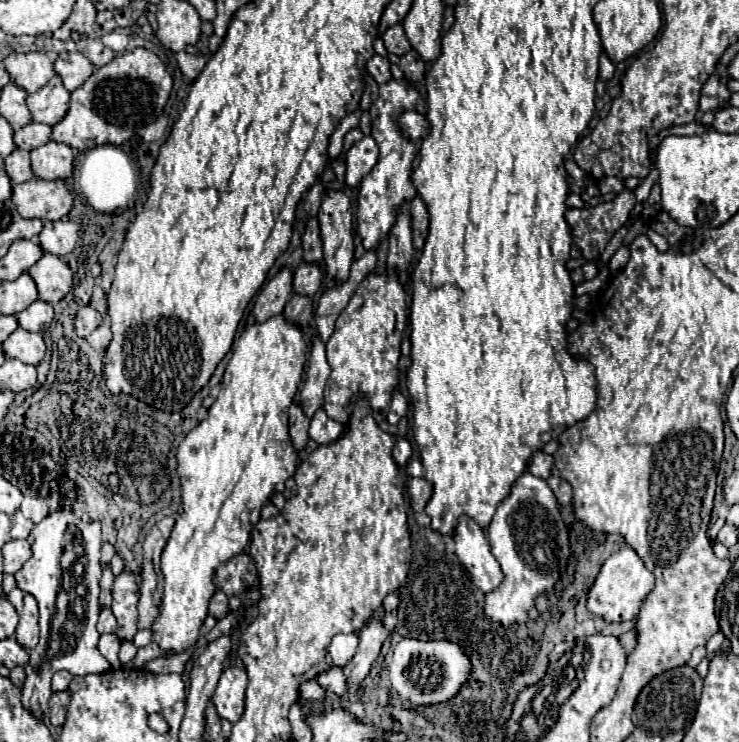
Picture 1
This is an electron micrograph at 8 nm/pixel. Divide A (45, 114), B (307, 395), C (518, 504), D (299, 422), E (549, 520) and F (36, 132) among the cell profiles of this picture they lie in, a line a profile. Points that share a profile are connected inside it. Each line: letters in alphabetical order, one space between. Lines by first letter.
A
B
C E
D
F

